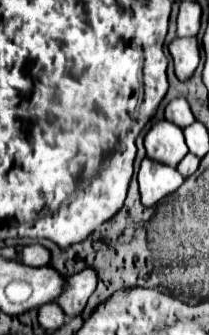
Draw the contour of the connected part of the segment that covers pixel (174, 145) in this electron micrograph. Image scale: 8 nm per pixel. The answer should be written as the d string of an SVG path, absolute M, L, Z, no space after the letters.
M159 121L151 127L151 131L145 135L145 149L149 159L169 167L177 167L177 163L189 151L181 127L169 121Z

